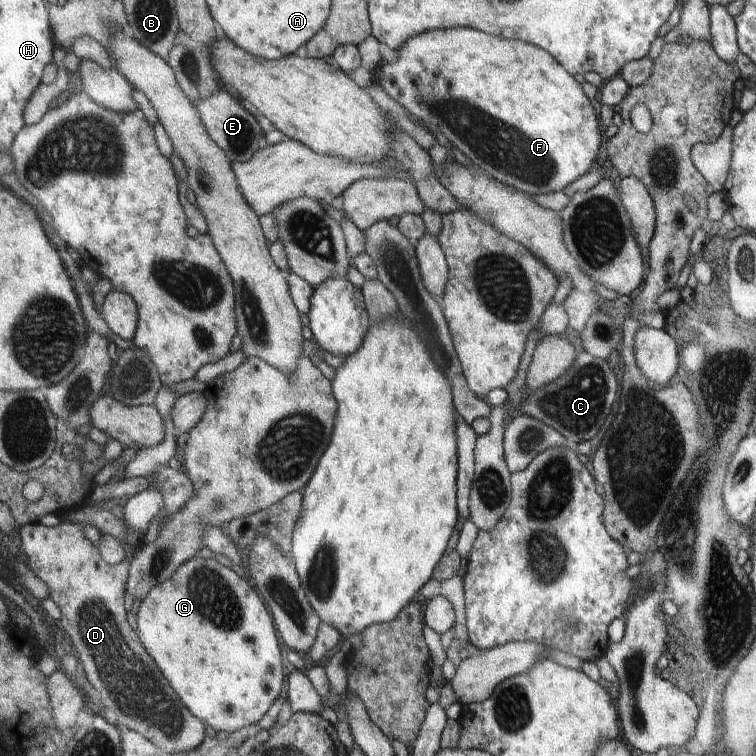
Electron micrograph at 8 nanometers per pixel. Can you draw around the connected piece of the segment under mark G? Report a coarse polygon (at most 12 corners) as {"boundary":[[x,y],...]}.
{"boundary":[[184,562],[134,609],[215,731],[259,722],[285,674],[249,581]]}

